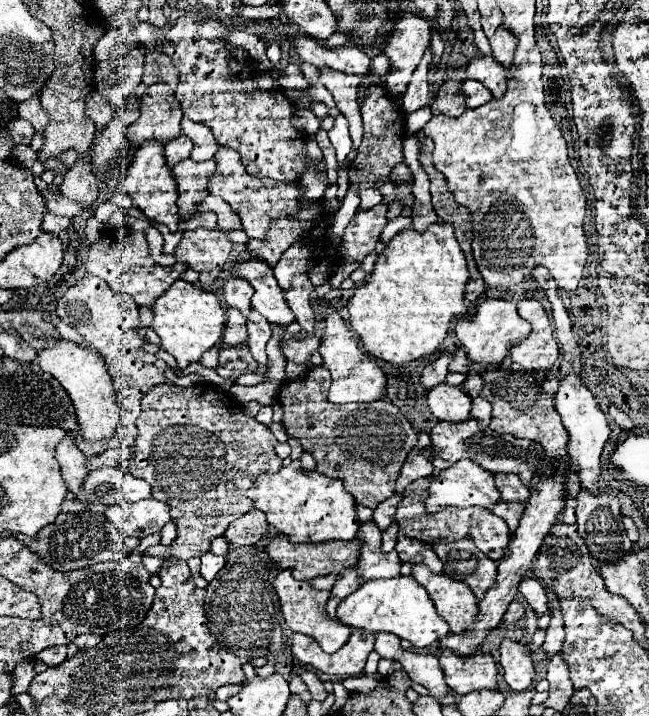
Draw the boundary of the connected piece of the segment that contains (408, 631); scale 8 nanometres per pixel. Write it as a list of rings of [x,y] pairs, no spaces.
[[[412,576],[366,582],[340,602],[336,614],[338,620],[346,626],[362,628],[368,632],[392,632],[402,640],[412,642],[416,648],[432,646],[450,634],[448,624],[438,616],[428,592]]]

